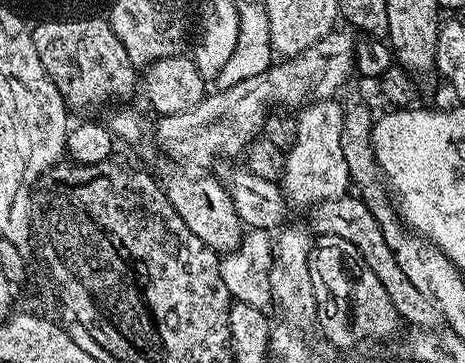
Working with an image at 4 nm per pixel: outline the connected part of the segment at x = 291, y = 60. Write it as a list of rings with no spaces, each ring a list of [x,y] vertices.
[[[347,28],[331,31],[317,43],[301,53],[286,57],[281,61],[272,63],[265,72],[241,80],[233,84],[231,88],[215,90],[208,93],[203,100],[189,111],[176,113],[175,115],[161,116],[153,126],[153,138],[159,141],[160,148],[177,160],[188,160],[197,168],[205,168],[219,154],[239,155],[251,145],[262,133],[262,126],[268,116],[271,104],[277,102],[297,102],[301,98],[314,101],[329,100],[335,96],[335,92],[346,82],[347,76],[354,73],[356,35]]]

